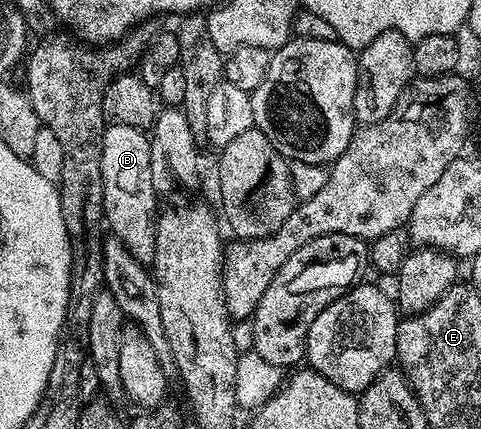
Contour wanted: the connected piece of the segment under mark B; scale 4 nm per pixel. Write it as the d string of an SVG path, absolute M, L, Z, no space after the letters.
M109 124L102 139L102 187L104 219L107 228L134 255L134 259L150 263L154 259L156 238L156 183L150 171L150 137L143 129Z

